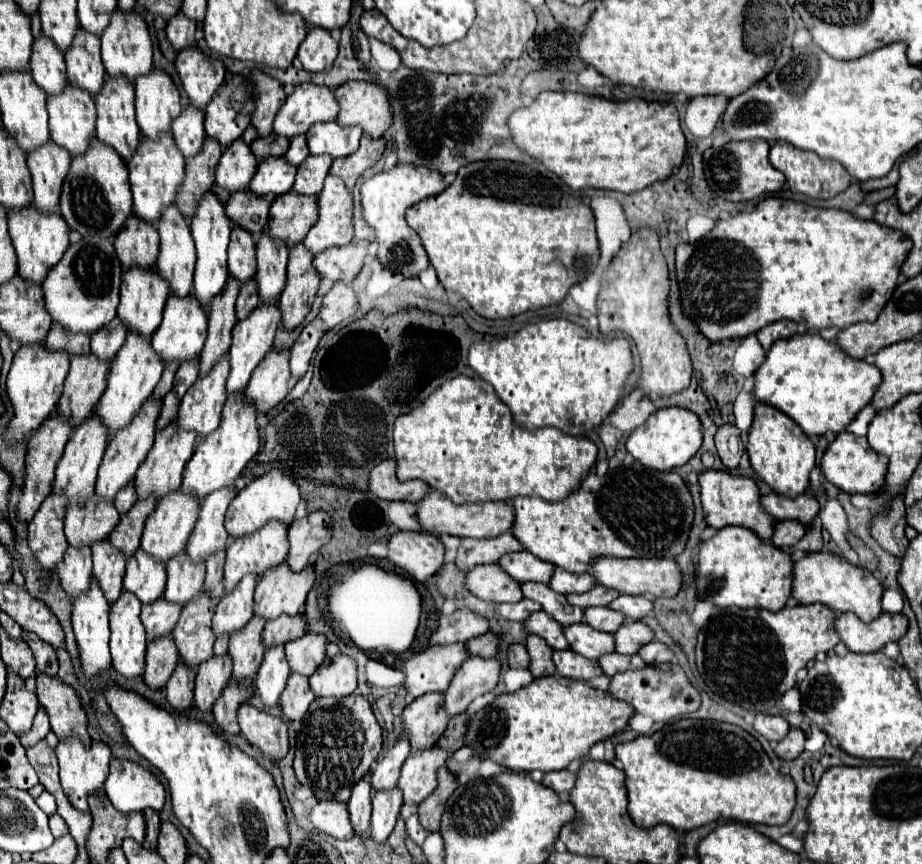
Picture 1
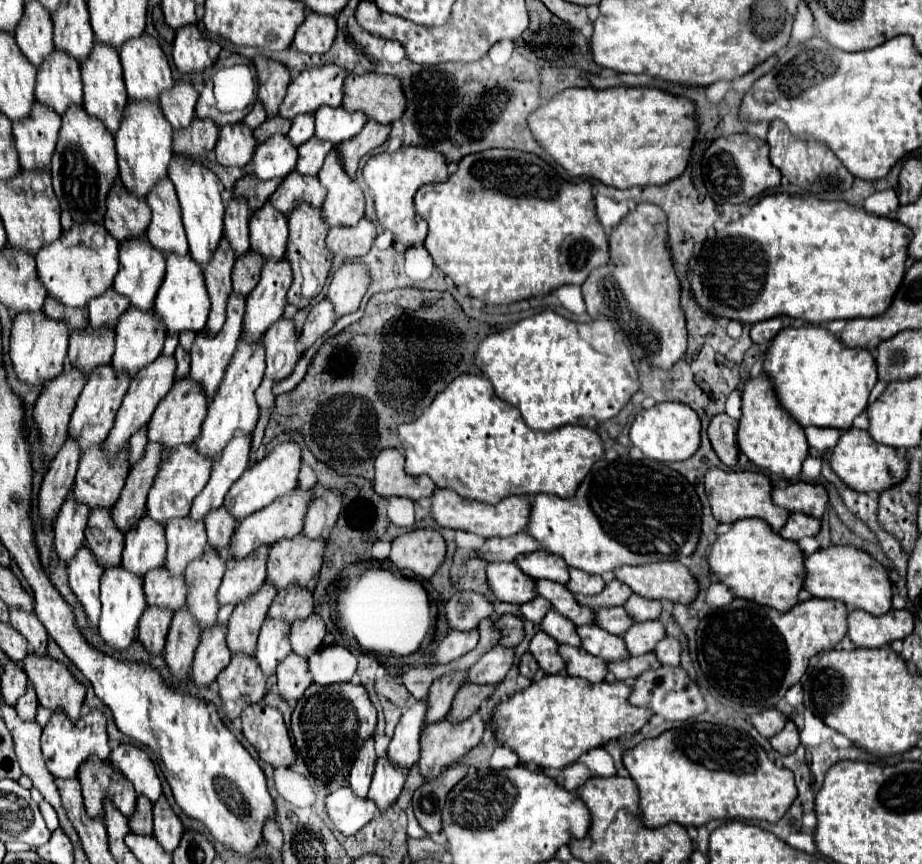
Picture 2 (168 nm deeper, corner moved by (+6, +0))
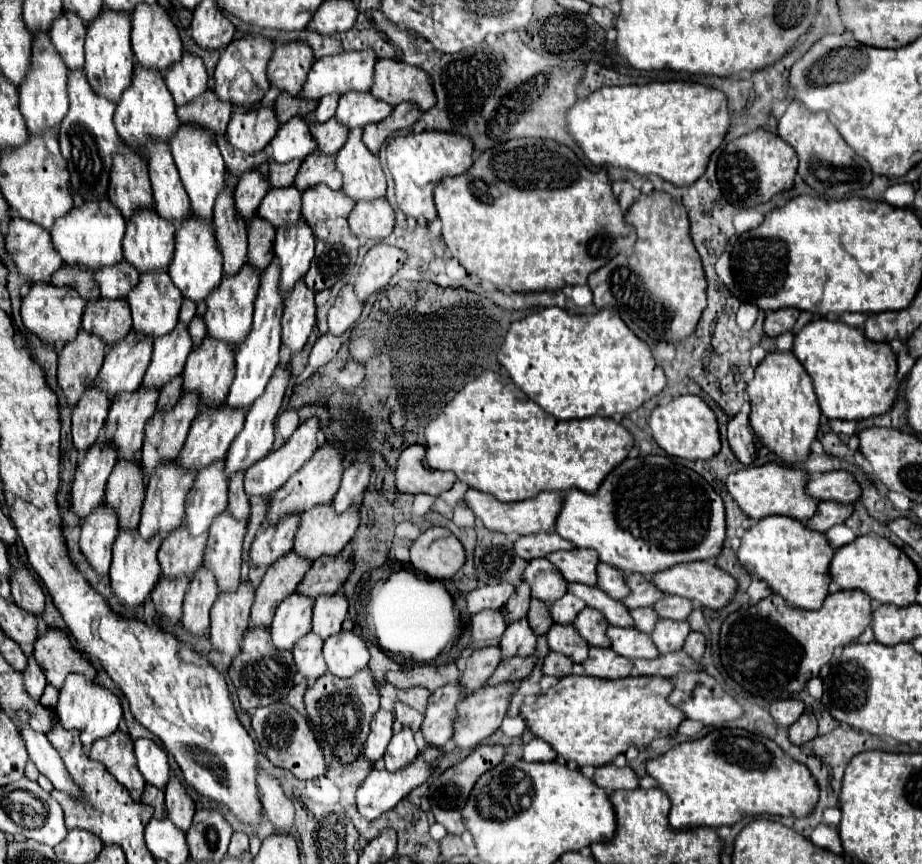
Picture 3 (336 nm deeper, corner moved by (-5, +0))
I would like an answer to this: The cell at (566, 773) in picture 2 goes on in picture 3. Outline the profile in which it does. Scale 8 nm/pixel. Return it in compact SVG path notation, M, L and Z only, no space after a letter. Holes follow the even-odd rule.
M614 764L600 766L596 768L596 784L604 788L606 792L616 792L616 790L634 790L640 788L638 776L630 766L618 768Z

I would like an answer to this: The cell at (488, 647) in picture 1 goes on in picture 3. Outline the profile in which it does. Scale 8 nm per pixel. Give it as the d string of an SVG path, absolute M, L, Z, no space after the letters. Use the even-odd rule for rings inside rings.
M532 598L532 602L530 602L528 620L530 620L530 626L532 626L532 630L536 632L536 636L546 634L546 632L550 630L550 626L554 624L548 604L542 602L542 600L538 600L538 598Z

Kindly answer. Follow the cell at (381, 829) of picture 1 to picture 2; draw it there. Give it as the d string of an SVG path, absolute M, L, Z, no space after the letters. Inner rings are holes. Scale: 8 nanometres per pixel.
M381 756L377 760L373 782L369 788L369 800L375 802L377 810L385 812L399 798L399 792L403 790L403 782L405 782L405 772L391 768L391 764L387 764L387 758Z

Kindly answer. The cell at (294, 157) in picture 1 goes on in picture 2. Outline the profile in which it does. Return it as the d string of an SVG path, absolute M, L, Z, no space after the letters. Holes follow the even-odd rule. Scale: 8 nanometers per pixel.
M297 116L293 120L293 126L289 130L289 140L295 148L299 148L301 144L305 144L311 136L313 136L313 130L315 130L315 118L313 116Z

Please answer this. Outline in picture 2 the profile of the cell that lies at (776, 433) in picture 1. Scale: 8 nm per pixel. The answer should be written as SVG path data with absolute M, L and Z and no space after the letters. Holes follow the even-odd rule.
M761 374L757 380L747 380L743 396L743 416L737 428L737 444L739 450L765 474L783 476L793 480L801 474L801 464L809 456L809 444L803 434L803 428L781 408L779 400L775 398L773 384Z

